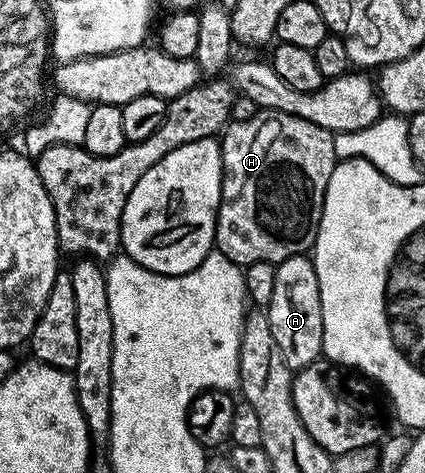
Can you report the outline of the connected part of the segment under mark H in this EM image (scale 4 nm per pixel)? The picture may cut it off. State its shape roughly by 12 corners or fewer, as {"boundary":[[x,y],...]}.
{"boundary":[[268,109],[220,134],[217,252],[309,254],[334,134]]}

